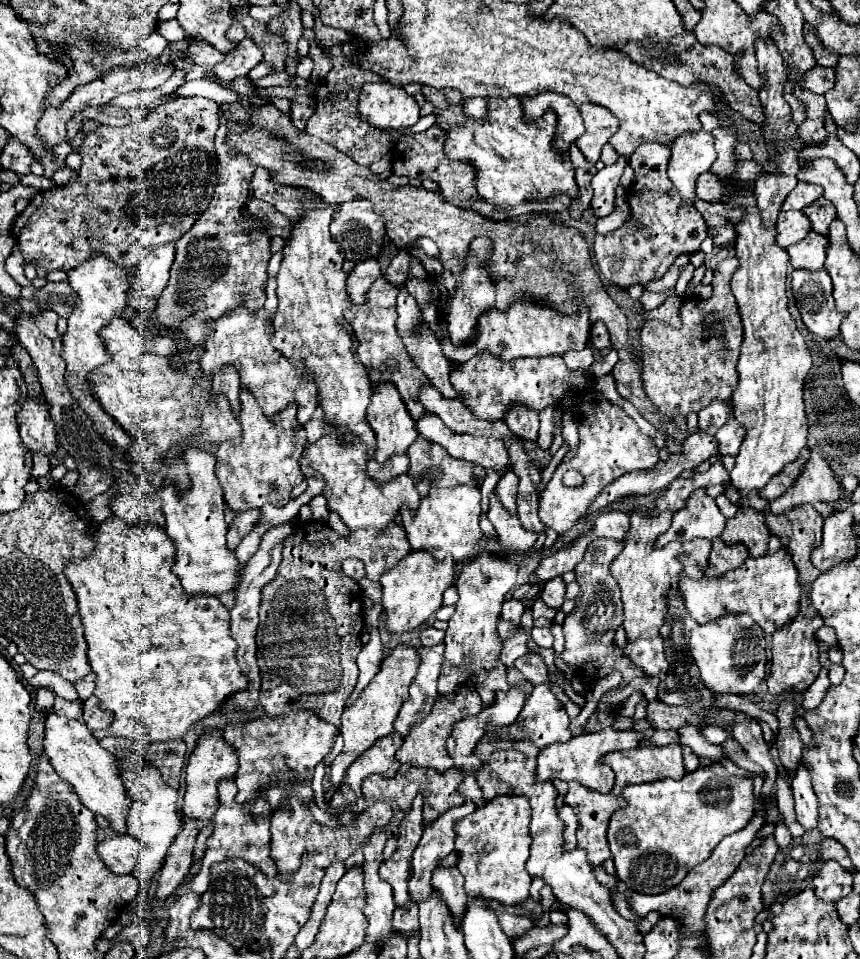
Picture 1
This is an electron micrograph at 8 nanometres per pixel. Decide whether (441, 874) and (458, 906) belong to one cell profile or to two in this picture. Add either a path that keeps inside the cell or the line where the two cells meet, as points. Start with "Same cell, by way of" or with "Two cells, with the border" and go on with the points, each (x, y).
Same cell, by way of (450, 890)

